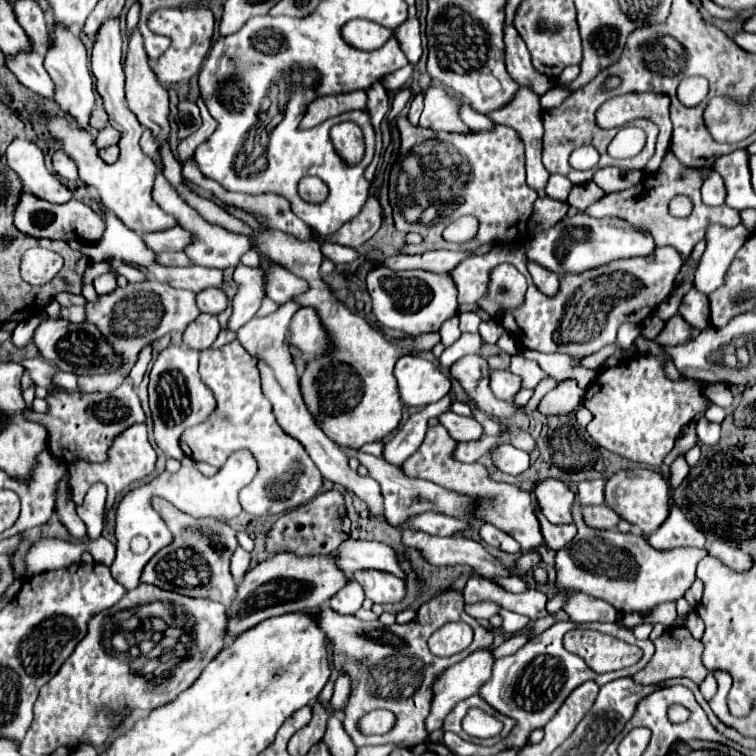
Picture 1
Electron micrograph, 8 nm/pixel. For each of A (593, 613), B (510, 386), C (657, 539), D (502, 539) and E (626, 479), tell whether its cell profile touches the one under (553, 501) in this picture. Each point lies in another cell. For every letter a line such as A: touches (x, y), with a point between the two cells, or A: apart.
A: apart
B: apart
C: apart
D: apart
E: apart

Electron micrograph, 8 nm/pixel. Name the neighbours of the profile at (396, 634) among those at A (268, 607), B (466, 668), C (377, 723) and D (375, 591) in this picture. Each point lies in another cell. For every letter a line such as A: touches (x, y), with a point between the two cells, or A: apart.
A: touches (319, 607)
B: touches (437, 675)
C: touches (376, 735)
D: apart

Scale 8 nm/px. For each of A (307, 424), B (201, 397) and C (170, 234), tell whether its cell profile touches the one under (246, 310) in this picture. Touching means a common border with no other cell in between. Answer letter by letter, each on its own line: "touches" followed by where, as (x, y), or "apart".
A: touches (245, 323)
B: apart
C: apart

